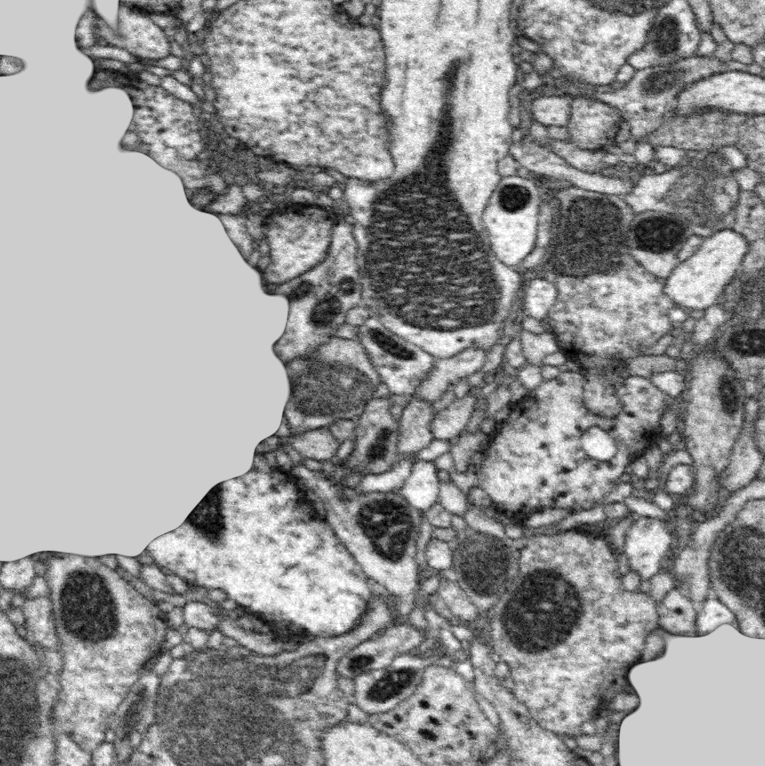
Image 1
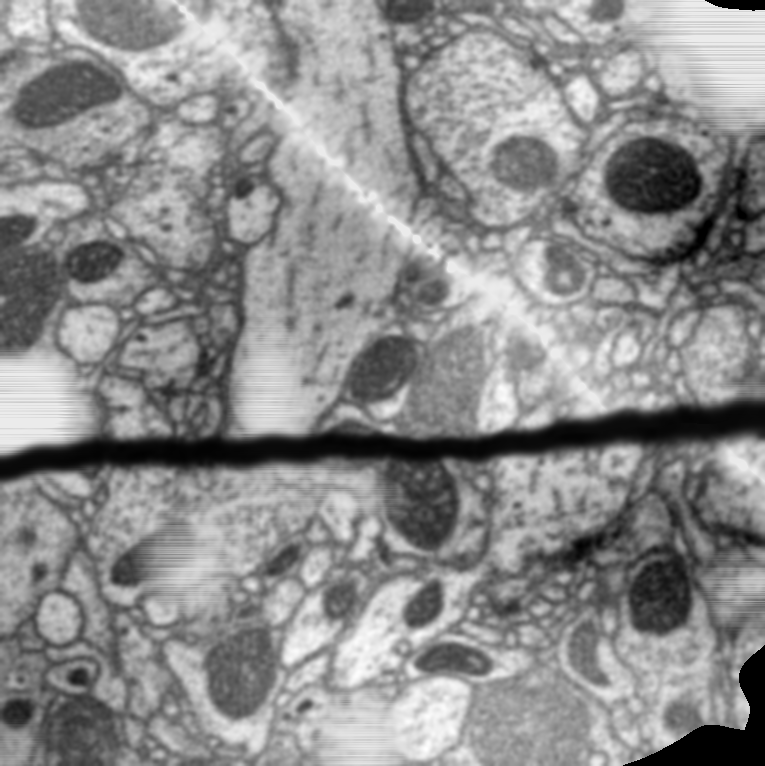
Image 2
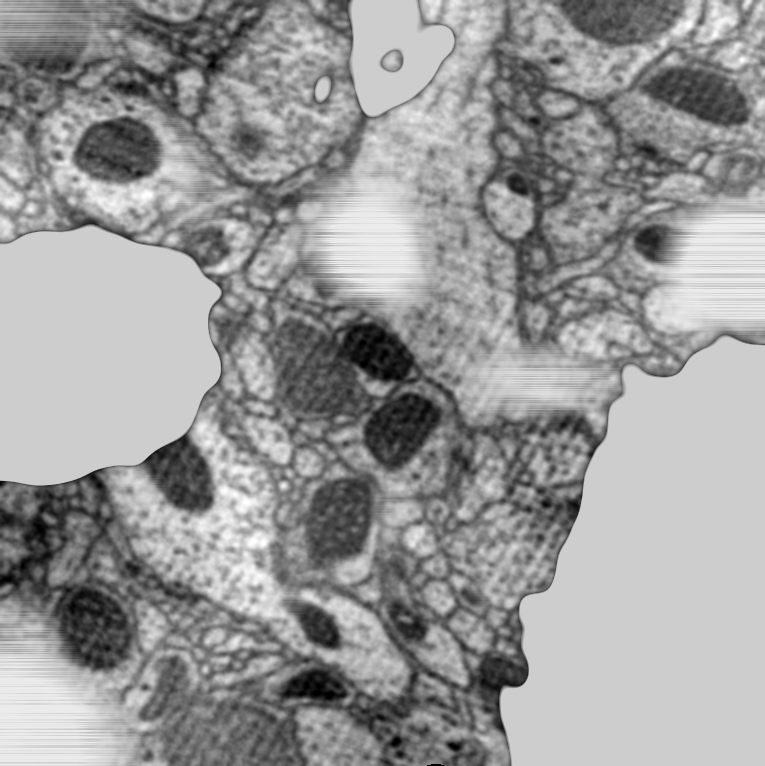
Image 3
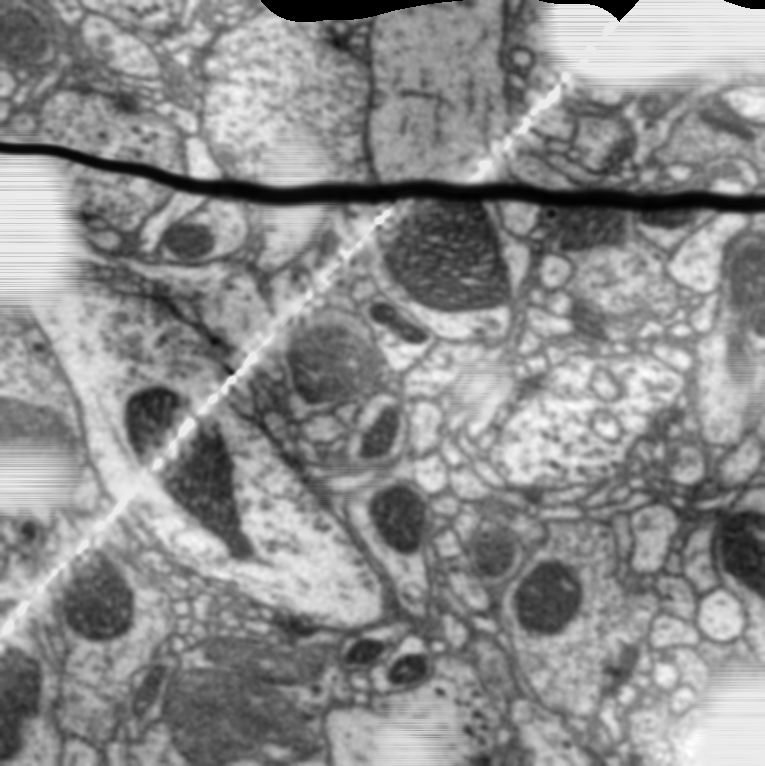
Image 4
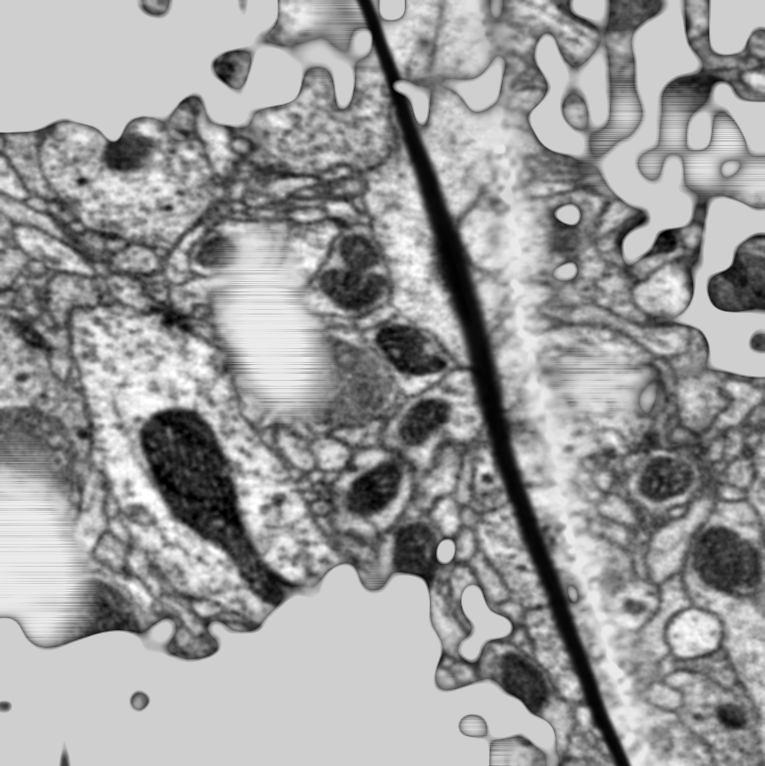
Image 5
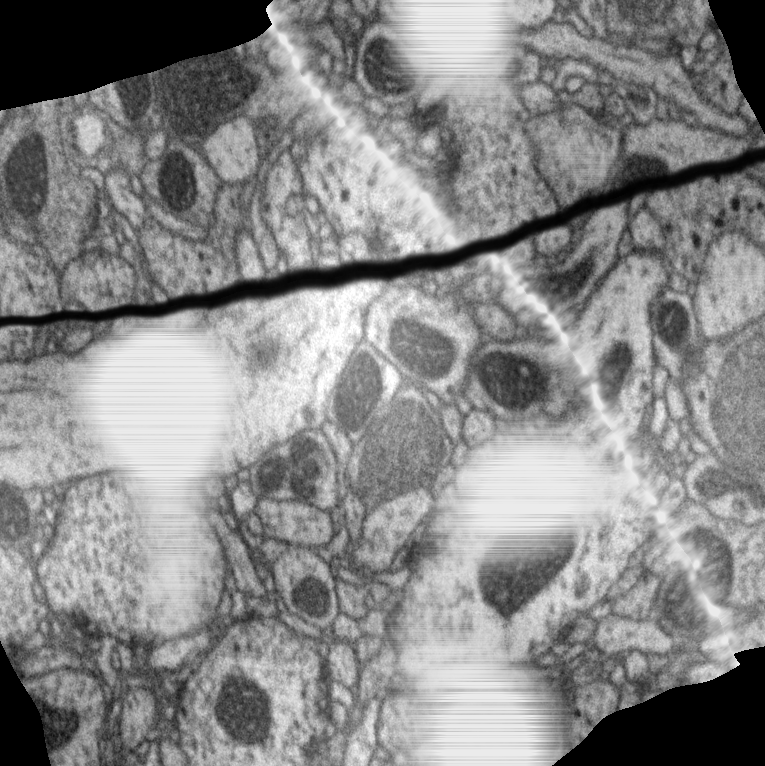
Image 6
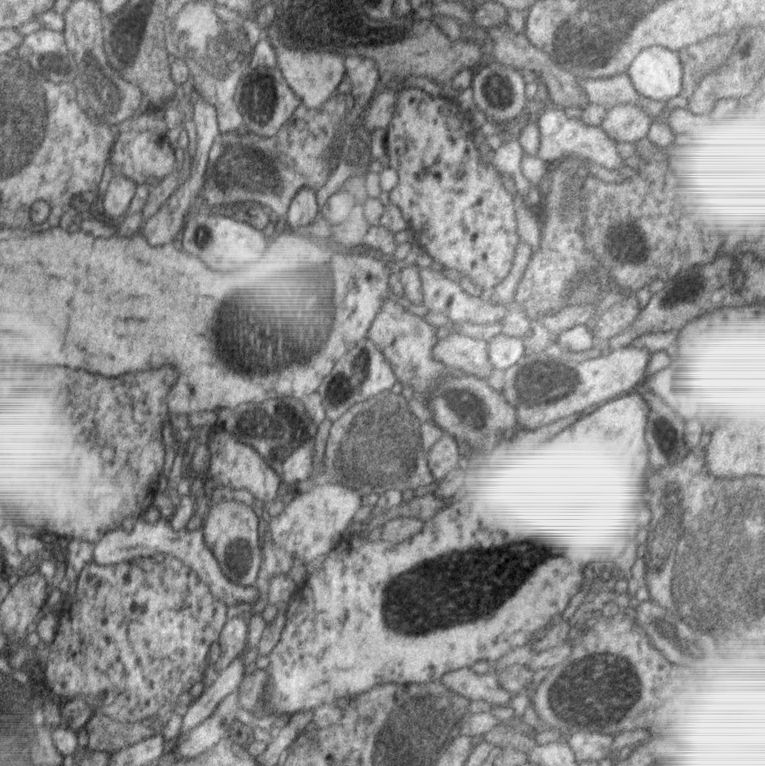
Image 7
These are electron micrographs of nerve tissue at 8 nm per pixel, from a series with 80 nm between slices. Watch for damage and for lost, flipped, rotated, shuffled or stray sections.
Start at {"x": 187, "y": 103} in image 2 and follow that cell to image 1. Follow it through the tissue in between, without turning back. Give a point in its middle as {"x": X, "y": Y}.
{"x": 552, "y": 111}

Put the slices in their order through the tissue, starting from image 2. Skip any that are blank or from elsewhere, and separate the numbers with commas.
2, 3, 6, 5, 7, 4, 1

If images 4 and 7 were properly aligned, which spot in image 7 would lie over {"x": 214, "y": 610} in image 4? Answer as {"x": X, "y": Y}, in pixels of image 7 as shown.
{"x": 611, "y": 576}

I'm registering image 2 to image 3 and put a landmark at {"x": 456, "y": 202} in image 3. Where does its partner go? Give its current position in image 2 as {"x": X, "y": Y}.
{"x": 302, "y": 209}

